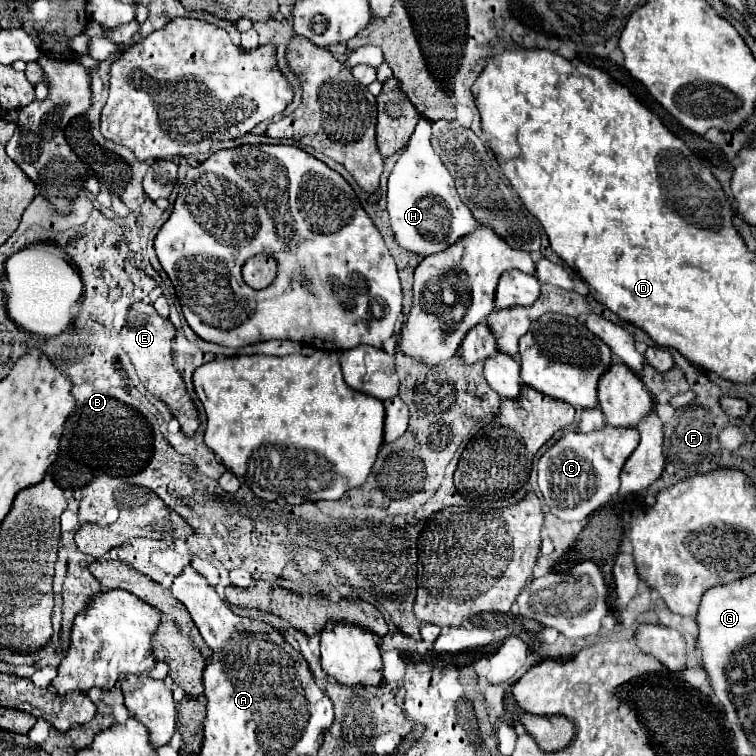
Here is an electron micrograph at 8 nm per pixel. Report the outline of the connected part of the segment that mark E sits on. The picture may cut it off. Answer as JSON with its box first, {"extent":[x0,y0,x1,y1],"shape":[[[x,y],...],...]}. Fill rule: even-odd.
{"extent":[122,302,198,436],"shape":[[[136,302],[128,310],[128,320],[126,326],[122,328],[122,338],[124,338],[124,352],[130,356],[140,382],[160,400],[164,400],[172,412],[172,416],[180,422],[180,428],[186,436],[194,436],[198,430],[198,410],[192,402],[192,398],[186,392],[182,376],[178,376],[178,370],[172,366],[172,336],[174,336],[174,326],[166,318],[162,318],[158,312],[154,312],[154,306],[148,302]]]}

